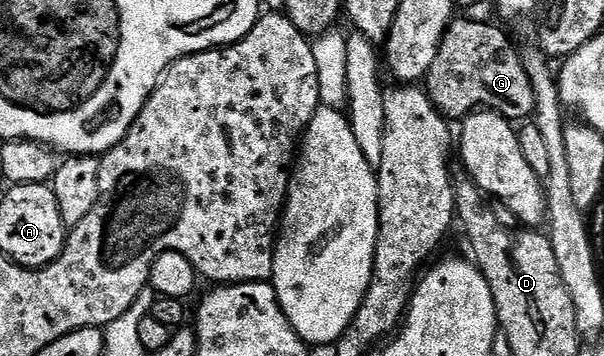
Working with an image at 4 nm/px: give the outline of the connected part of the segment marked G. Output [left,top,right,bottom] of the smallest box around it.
[424,16,536,120]

